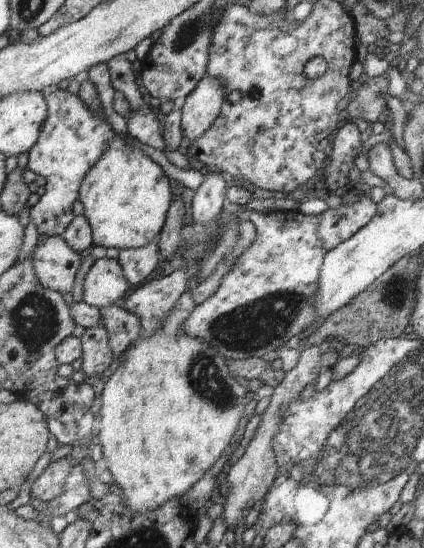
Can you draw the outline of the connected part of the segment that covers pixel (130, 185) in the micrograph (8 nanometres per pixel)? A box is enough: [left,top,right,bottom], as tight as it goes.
[77,133,173,250]

